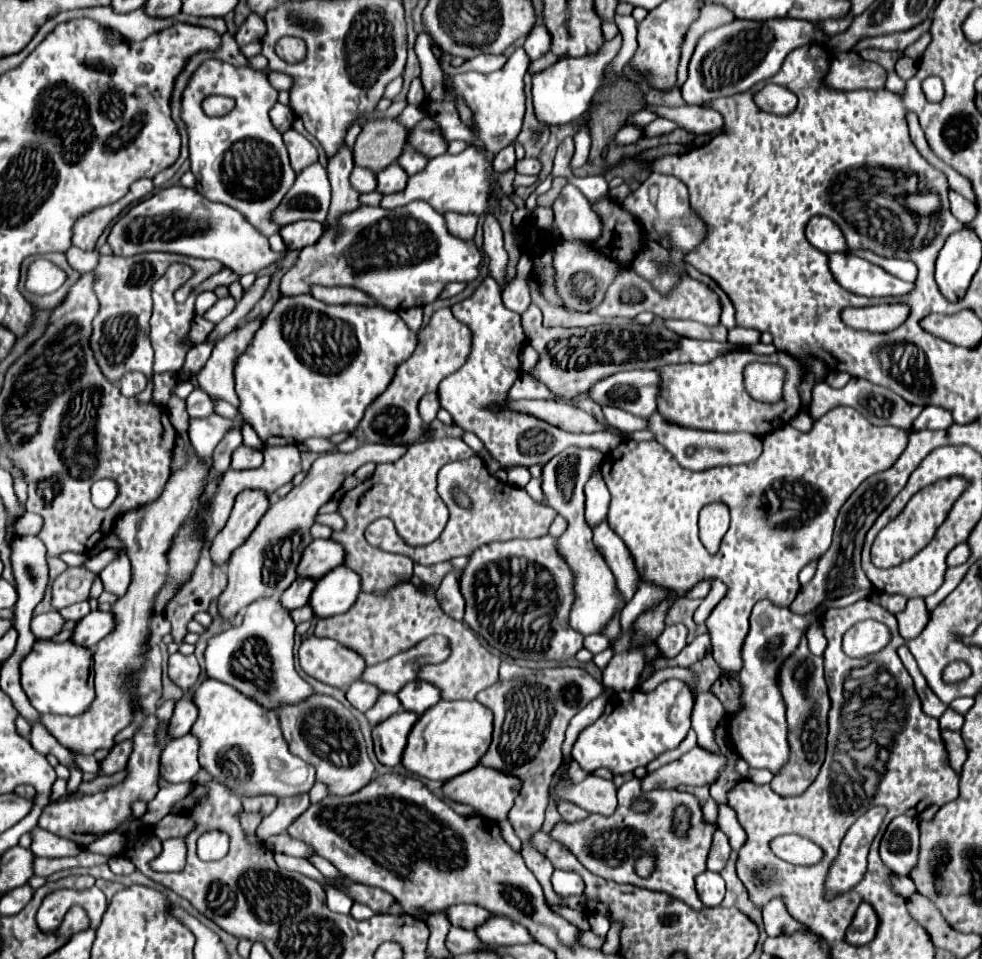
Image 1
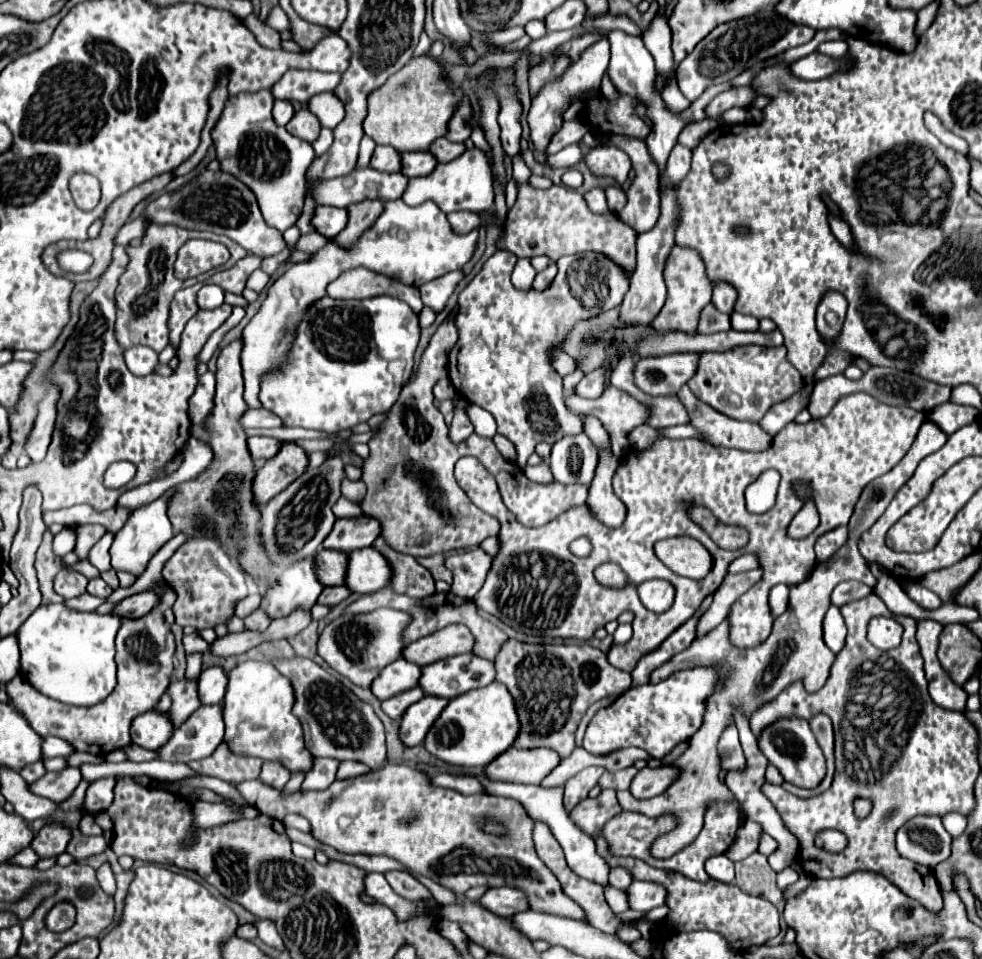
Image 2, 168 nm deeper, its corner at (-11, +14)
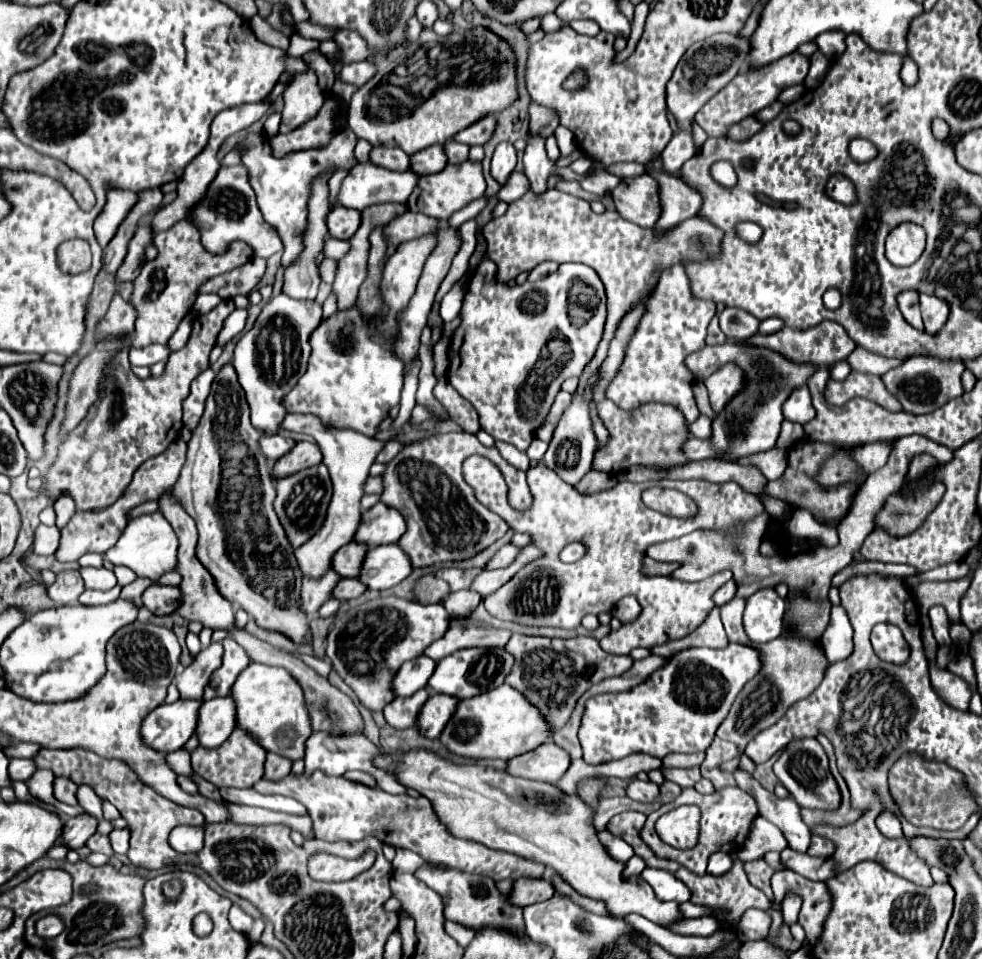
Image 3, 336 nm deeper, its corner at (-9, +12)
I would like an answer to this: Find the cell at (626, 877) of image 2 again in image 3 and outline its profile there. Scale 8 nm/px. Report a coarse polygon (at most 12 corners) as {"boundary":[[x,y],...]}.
{"boundary":[[632,856],[624,864],[624,876],[636,876],[646,868],[644,860]]}

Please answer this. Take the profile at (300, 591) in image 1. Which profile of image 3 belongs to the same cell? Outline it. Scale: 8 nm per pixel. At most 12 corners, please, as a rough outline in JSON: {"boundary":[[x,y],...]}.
{"boundary":[[350,542],[332,560],[340,578],[356,578],[368,546]]}

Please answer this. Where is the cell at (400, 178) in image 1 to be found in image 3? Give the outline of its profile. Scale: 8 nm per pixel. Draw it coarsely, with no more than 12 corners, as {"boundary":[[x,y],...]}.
{"boundary":[[440,144],[410,156],[410,170],[436,174],[446,166]]}

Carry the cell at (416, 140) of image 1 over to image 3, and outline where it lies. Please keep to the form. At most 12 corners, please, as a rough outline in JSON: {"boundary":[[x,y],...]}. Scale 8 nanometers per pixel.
{"boundary":[[484,116],[454,136],[462,144],[486,144],[496,116]]}

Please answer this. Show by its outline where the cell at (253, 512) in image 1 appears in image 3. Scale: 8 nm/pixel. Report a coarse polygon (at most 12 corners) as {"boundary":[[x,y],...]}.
{"boundary":[[298,442],[274,462],[274,480],[322,462],[320,448]]}

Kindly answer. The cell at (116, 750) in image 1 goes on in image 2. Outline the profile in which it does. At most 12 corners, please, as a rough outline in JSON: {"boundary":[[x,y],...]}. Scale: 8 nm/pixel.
{"boundary":[[156,708],[132,722],[132,742],[162,748],[174,734],[168,712]]}

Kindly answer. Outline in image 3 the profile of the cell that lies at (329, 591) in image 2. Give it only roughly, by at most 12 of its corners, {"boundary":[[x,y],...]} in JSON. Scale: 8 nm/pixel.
{"boundary":[[358,578],[336,584],[332,598],[358,598],[366,586]]}

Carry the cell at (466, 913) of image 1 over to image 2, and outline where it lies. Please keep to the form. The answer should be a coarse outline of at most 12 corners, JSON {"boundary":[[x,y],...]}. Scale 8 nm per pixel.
{"boundary":[[490,888],[480,900],[484,908],[510,918],[528,910],[520,888]]}

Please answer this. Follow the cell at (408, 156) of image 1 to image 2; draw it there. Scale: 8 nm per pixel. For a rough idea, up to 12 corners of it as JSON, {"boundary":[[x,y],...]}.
{"boundary":[[446,138],[432,142],[430,152],[438,162],[450,162],[466,150]]}

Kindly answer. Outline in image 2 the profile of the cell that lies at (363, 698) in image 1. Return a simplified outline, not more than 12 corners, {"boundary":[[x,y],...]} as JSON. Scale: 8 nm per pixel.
{"boundary":[[404,658],[372,682],[378,700],[418,686],[422,668]]}

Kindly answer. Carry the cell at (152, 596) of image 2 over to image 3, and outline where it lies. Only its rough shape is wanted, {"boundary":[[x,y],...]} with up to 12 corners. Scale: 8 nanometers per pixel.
{"boundary":[[154,582],[142,594],[142,606],[156,616],[172,614],[180,592]]}

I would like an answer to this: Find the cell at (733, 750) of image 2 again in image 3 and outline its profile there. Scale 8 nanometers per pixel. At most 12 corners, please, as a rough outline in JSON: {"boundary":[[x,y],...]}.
{"boundary":[[734,770],[738,788],[752,794],[760,814],[786,836],[788,846],[806,852],[810,828],[800,806],[778,798],[752,774]]}

